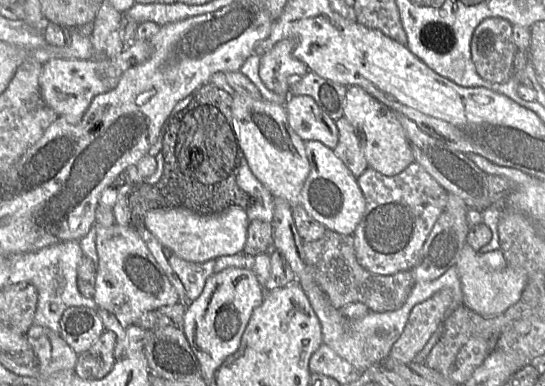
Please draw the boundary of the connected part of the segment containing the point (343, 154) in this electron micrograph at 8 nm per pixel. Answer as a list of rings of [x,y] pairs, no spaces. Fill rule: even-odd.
[[[346,118],[336,121],[339,133],[337,146],[333,149],[335,155],[346,165],[354,177],[358,179],[369,167],[360,140]]]

